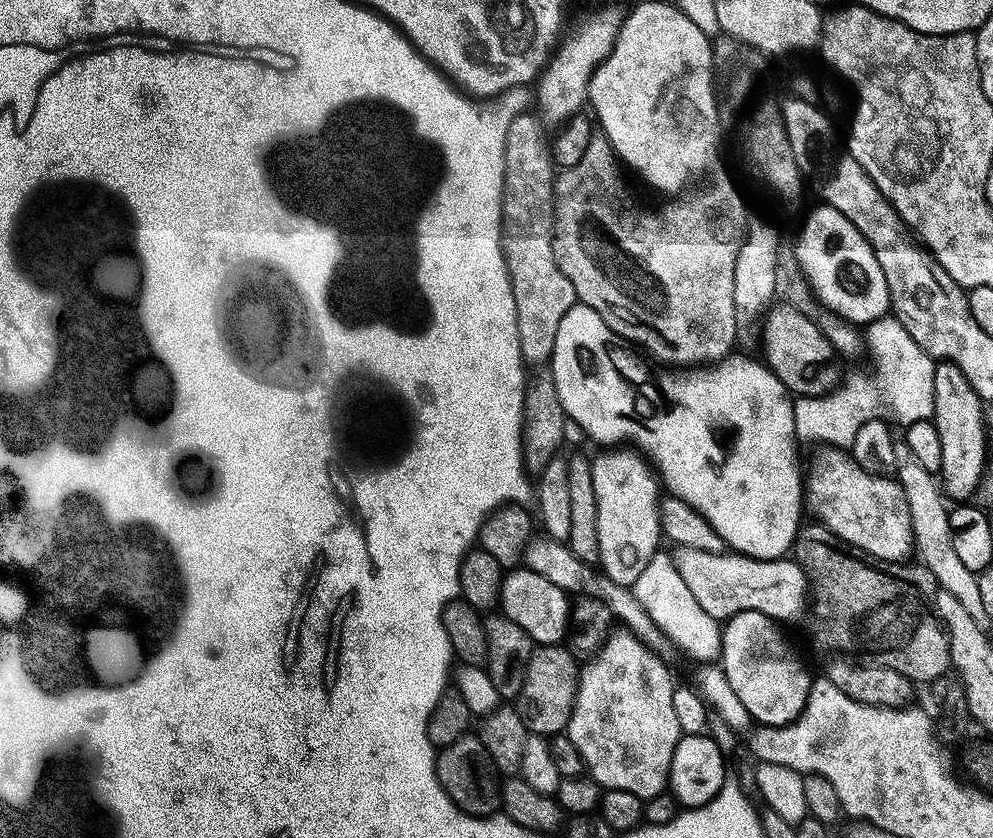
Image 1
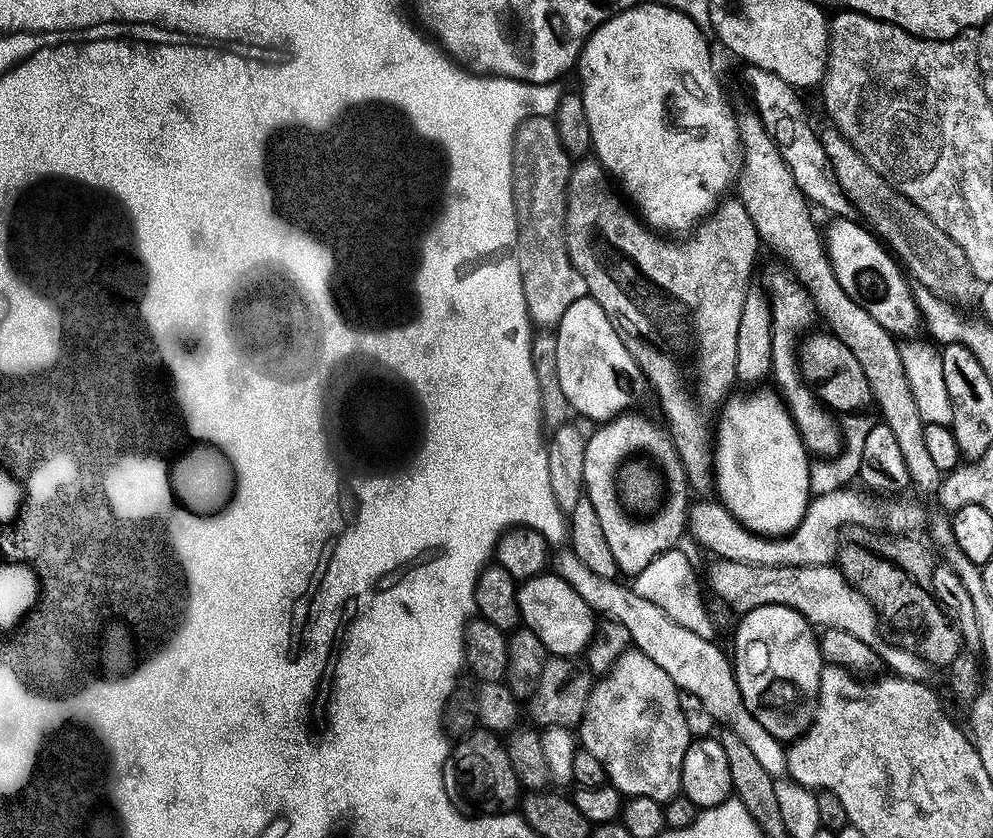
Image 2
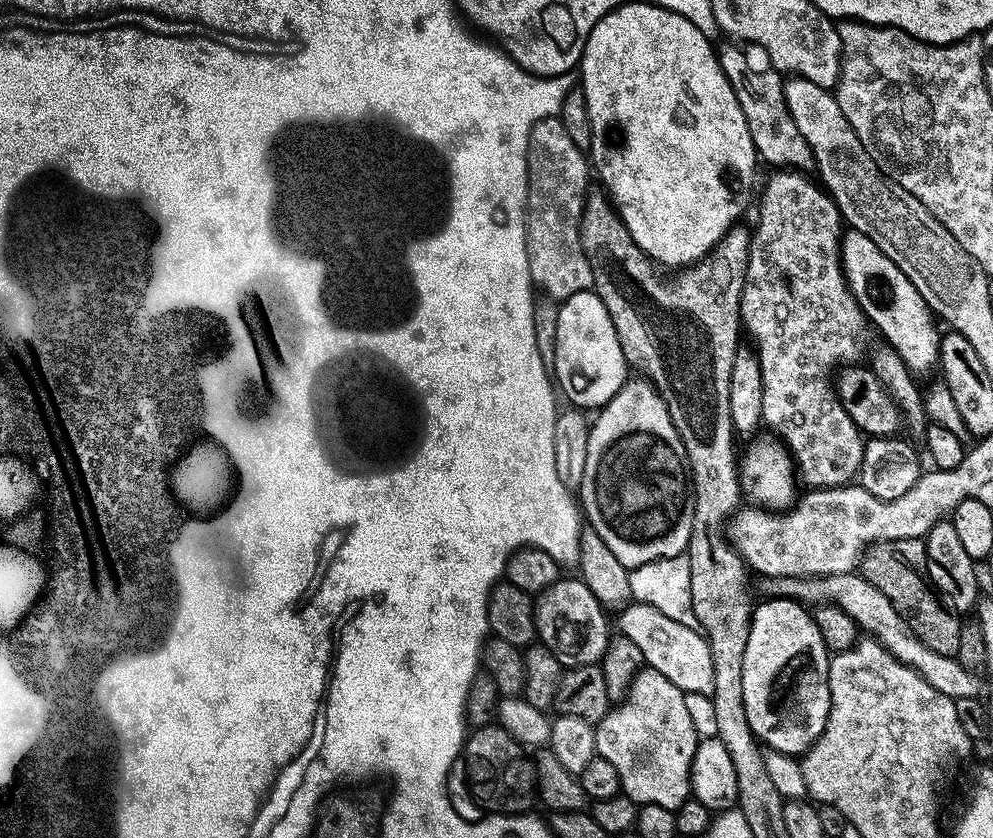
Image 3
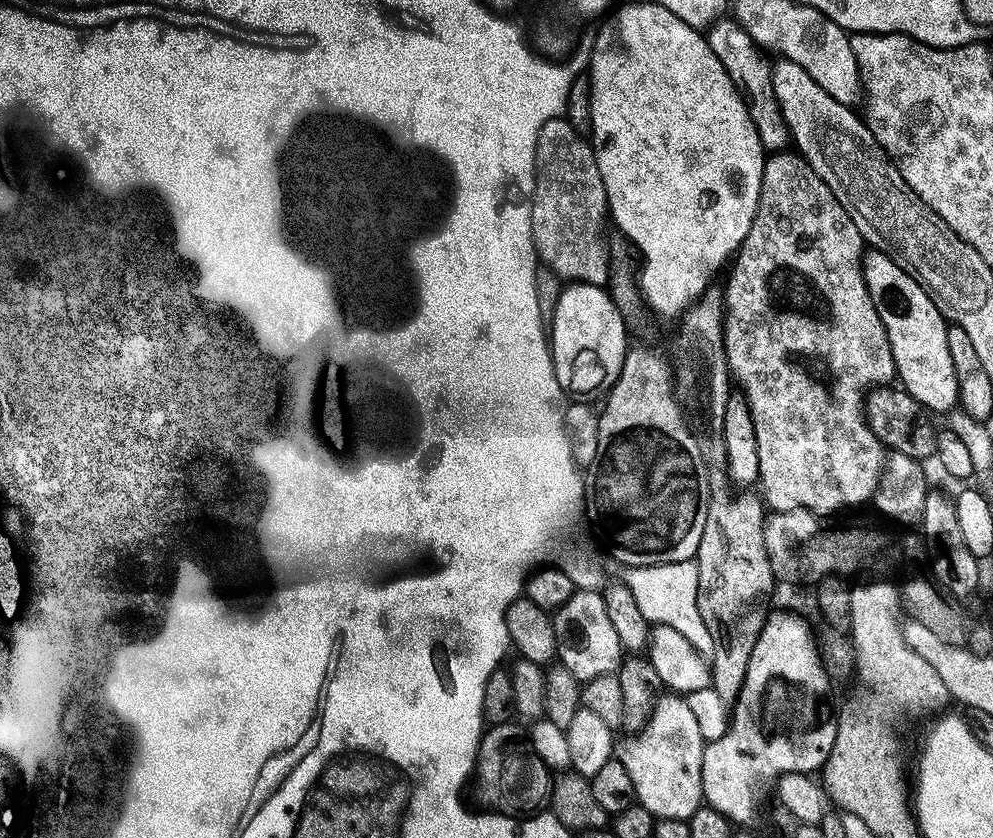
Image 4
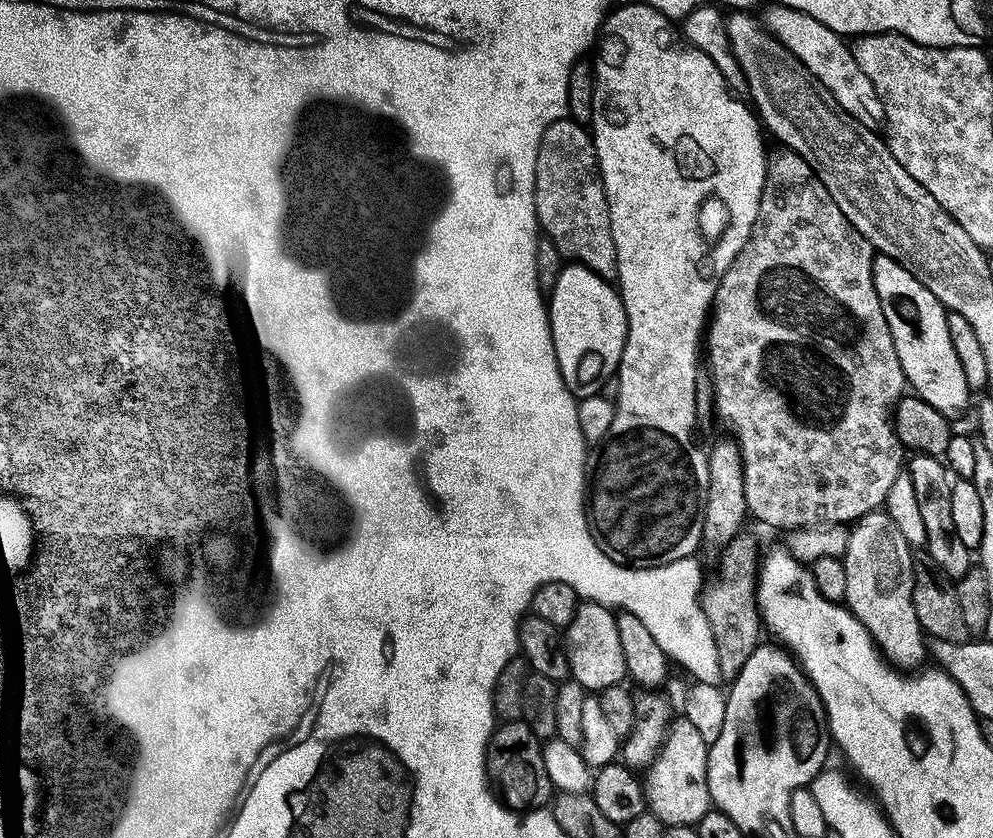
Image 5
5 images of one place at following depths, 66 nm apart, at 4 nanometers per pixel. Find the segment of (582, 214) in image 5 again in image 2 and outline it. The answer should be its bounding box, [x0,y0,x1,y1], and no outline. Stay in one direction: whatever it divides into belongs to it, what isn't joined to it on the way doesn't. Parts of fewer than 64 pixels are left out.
[512,116,588,326]

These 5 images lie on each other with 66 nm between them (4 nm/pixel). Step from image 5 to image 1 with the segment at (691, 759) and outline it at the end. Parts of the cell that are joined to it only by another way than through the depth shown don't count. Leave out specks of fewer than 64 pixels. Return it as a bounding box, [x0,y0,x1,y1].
[566,626,682,802]

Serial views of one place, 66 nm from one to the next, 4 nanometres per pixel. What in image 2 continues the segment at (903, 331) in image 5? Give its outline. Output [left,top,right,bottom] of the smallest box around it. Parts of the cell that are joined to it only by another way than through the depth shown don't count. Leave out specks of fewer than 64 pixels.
[822,218,922,338]

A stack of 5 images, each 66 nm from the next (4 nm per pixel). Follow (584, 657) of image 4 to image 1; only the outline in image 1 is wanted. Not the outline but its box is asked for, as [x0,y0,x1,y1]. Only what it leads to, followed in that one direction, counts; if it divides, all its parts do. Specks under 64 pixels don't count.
[499,566,570,645]

